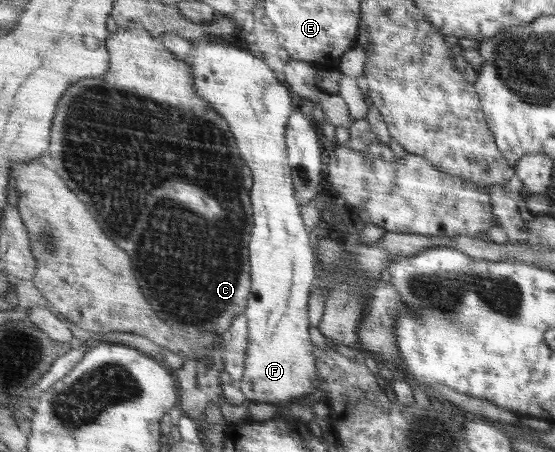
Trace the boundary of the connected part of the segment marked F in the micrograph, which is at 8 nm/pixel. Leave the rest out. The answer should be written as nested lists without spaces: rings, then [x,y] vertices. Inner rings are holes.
[[[208,36],[203,38],[197,38],[194,41],[195,48],[191,54],[189,54],[187,63],[193,67],[194,73],[194,88],[197,88],[198,96],[201,96],[203,100],[206,100],[210,107],[218,112],[225,120],[228,121],[231,131],[234,136],[238,139],[238,149],[242,153],[244,163],[250,168],[252,172],[253,179],[253,190],[251,190],[251,200],[254,203],[254,233],[251,236],[251,256],[250,256],[250,276],[251,276],[251,292],[249,297],[249,304],[244,310],[245,316],[247,317],[248,323],[248,337],[246,346],[246,356],[244,358],[244,374],[242,379],[237,382],[240,386],[241,392],[243,392],[247,403],[259,402],[259,403],[269,403],[269,404],[288,404],[292,398],[298,396],[306,396],[306,394],[315,392],[319,386],[320,382],[318,379],[318,368],[317,362],[314,358],[314,345],[309,339],[309,326],[308,321],[308,301],[311,295],[311,282],[315,278],[315,258],[313,258],[313,252],[311,252],[311,240],[307,236],[307,230],[303,228],[303,220],[299,216],[299,208],[297,208],[297,200],[295,200],[295,190],[293,190],[294,182],[291,182],[291,168],[289,168],[289,159],[286,148],[286,132],[289,124],[289,118],[293,112],[291,112],[291,94],[287,88],[283,88],[283,84],[275,78],[275,72],[265,64],[265,60],[261,58],[255,58],[250,51],[241,49],[235,46],[225,46],[225,43],[210,42]]]

